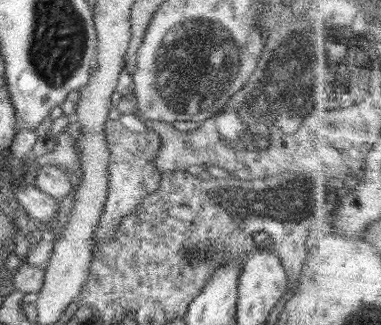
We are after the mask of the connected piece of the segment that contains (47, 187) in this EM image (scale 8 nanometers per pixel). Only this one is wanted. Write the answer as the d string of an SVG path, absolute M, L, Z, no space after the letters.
M53 165L38 167L35 187L61 205L68 202L74 189L67 174Z

